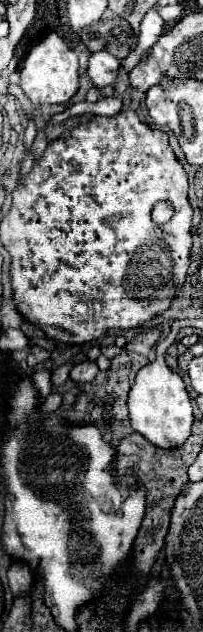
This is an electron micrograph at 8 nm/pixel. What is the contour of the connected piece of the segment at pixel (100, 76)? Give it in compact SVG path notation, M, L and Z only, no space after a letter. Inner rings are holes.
M108 51L90 53L88 77L92 79L94 87L102 89L102 87L112 85L118 77L118 71L120 71L120 61L114 55L110 55Z

